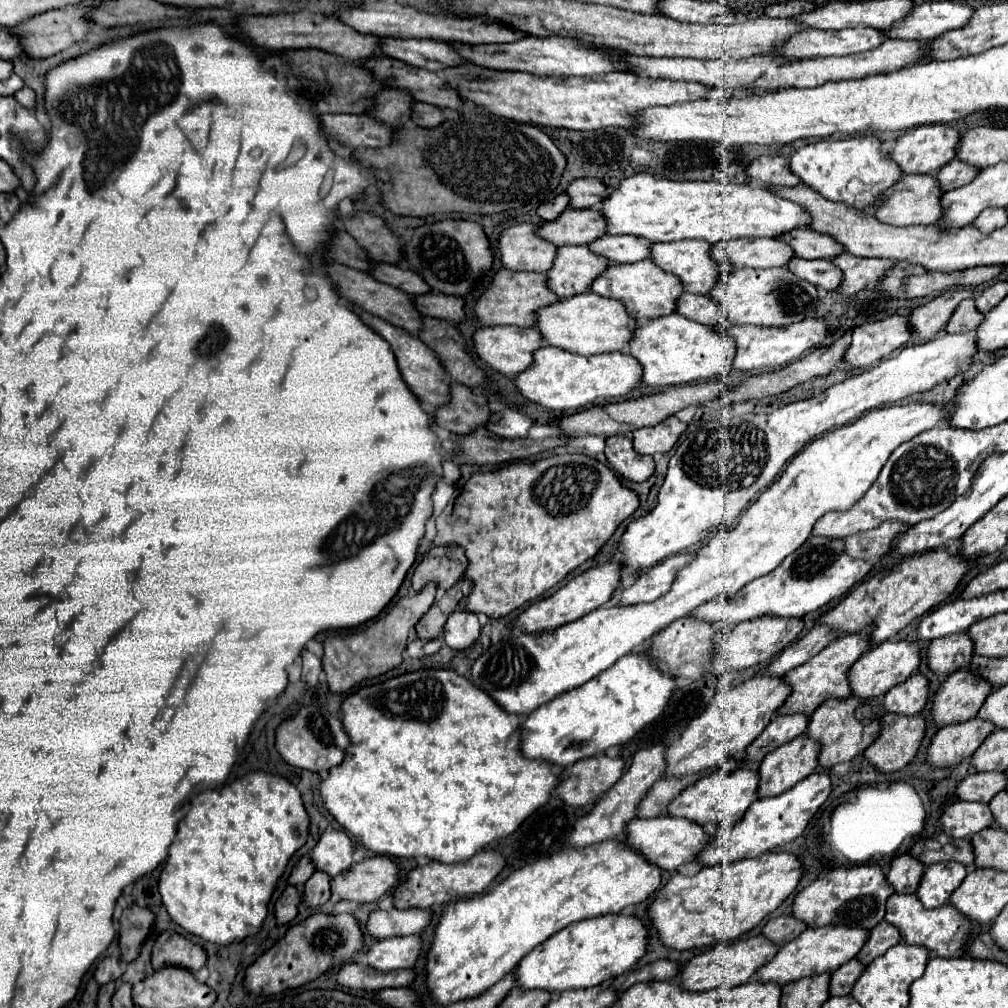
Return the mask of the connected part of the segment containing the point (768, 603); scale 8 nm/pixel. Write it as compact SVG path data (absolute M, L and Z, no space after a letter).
M811 536L801 548L797 548L793 554L789 554L769 576L761 576L761 580L753 580L753 584L747 584L729 598L713 598L709 604L701 604L701 608L695 608L689 618L709 622L709 624L723 624L727 628L737 626L739 622L753 620L759 616L805 616L825 604L829 604L835 598L845 596L855 584L859 584L873 566L865 560L855 560L843 552L843 540L831 540L831 538L817 538Z

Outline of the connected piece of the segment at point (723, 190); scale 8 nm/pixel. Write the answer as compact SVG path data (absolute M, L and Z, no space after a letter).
M649 174L629 176L601 202L601 216L609 224L607 234L631 234L651 242L675 242L699 238L711 244L723 238L779 236L795 226L807 226L809 214L763 186L719 184L713 181L673 181Z

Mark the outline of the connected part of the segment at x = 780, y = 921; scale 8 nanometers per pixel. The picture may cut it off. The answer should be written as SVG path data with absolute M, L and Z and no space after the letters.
M779 916L779 918L773 918L765 924L763 936L767 940L771 940L773 944L783 946L783 944L791 942L793 938L797 938L803 930L805 930L805 924L795 920L793 916Z

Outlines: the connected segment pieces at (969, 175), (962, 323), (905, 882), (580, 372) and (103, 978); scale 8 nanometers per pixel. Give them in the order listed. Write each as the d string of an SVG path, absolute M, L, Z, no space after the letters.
M951 160L949 164L945 164L945 166L935 174L935 180L939 182L941 192L949 192L949 190L953 190L953 188L959 188L959 186L969 184L977 174L979 174L977 168L973 168L973 166L969 166L969 164L963 164L963 162L959 162L959 160Z
M969 298L969 300L963 300L957 310L953 312L951 320L947 322L945 326L945 332L949 334L961 334L961 332L971 332L971 330L977 330L981 326L981 320L985 316L981 312L977 312L977 306L975 306L975 300Z
M909 854L897 856L887 872L887 882L895 888L897 894L913 894L917 890L917 884L921 880L923 866Z
M543 346L533 352L533 364L517 374L515 388L519 394L549 410L575 412L593 404L599 398L615 398L627 394L641 380L641 366L635 358L621 352L581 356L555 346Z
M107 956L107 958L101 958L97 962L97 968L95 968L95 980L99 984L105 984L109 980L119 980L119 976L123 974L121 966L119 966L119 958L115 956Z

